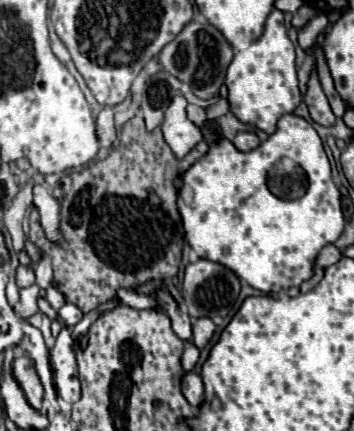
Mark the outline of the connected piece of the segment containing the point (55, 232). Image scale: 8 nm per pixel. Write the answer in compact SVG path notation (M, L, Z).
M37 184L37 186L33 186L33 204L37 206L37 210L41 214L41 224L47 232L47 238L53 242L59 242L61 234L59 234L59 204L57 204L57 200L51 196L51 192L45 186Z

